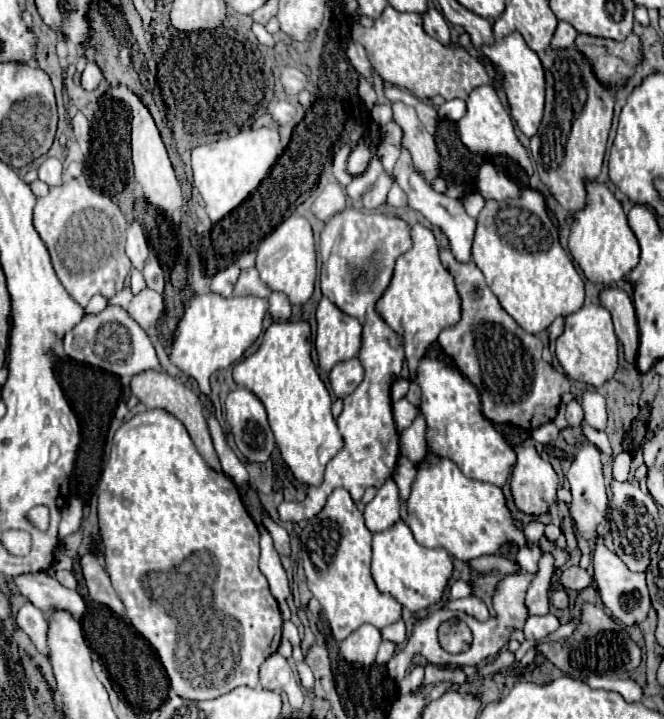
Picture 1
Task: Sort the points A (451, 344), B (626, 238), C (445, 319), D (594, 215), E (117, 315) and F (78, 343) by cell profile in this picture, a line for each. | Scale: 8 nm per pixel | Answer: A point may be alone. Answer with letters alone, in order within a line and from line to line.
A
B D
C
E F

